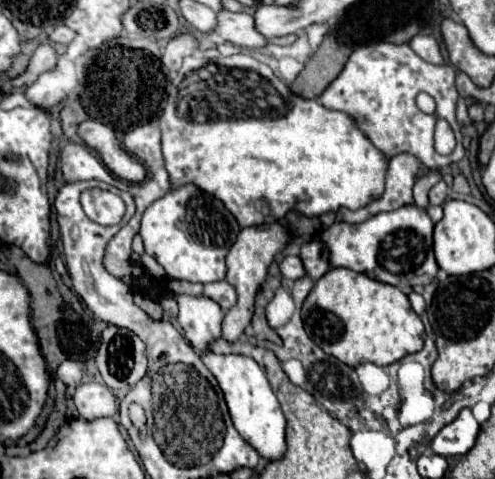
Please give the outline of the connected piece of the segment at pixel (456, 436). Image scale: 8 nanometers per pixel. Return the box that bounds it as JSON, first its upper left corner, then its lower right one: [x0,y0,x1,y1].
[431,409,479,457]

